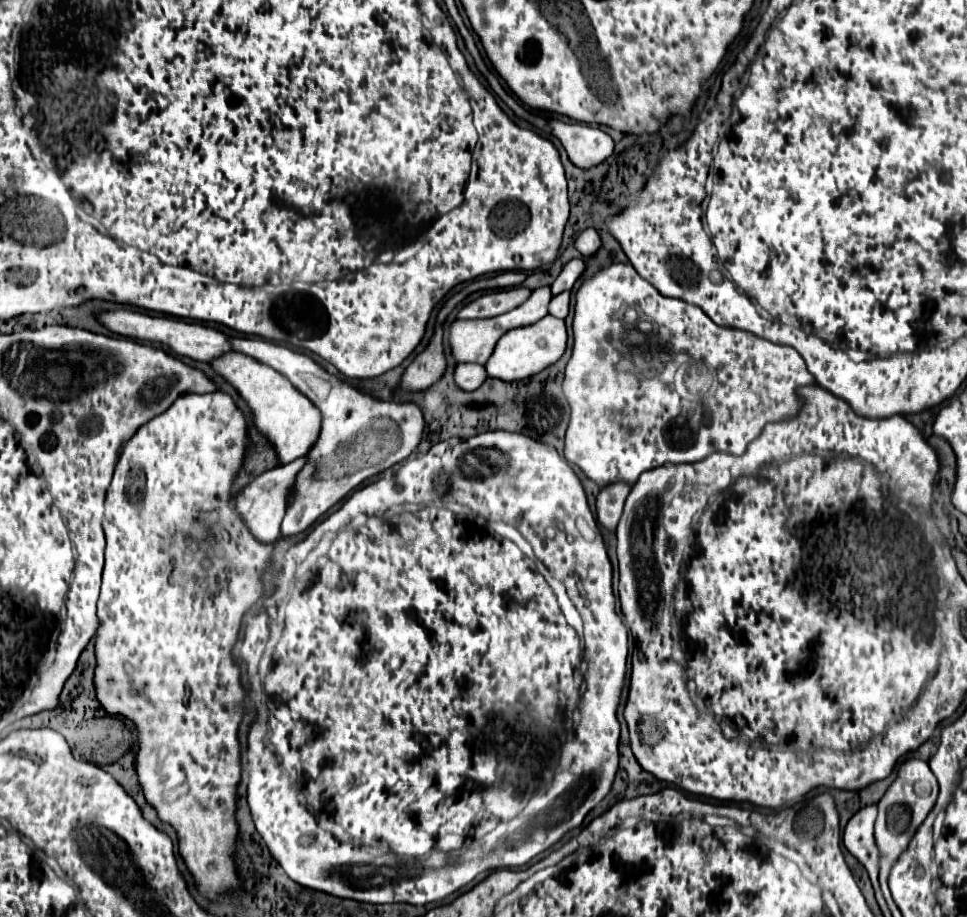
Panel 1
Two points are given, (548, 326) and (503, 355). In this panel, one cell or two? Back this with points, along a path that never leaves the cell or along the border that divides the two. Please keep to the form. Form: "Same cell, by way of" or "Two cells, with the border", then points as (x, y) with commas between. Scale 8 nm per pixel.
Same cell, by way of (525, 347)

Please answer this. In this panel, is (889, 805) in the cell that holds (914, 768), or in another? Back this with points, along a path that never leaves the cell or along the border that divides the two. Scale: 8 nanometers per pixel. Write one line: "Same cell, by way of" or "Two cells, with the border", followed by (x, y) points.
Same cell, by way of (897, 787)

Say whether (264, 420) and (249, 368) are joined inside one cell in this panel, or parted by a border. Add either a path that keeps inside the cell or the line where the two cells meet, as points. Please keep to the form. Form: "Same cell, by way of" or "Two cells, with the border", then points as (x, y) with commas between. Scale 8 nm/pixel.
Same cell, by way of (262, 396)

